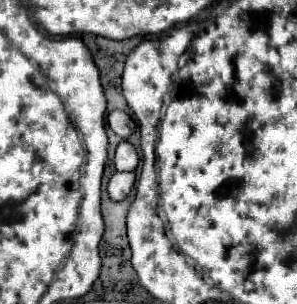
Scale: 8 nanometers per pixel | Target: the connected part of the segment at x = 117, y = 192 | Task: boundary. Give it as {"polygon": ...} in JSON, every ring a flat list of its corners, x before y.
{"polygon":[[114,173,114,177,108,183,108,193,112,201,122,201,130,195,134,185,134,173]]}

